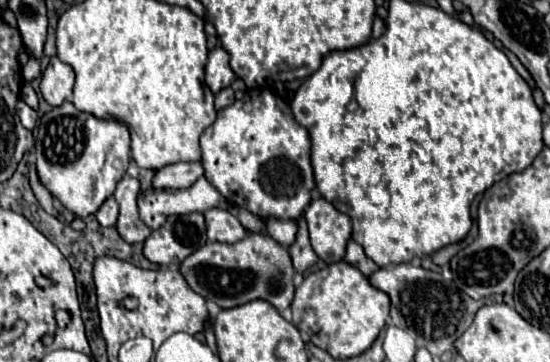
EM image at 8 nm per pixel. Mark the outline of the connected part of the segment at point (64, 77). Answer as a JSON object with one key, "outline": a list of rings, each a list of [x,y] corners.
{"outline":[[[53,56],[49,66],[43,70],[43,80],[41,80],[41,94],[45,102],[53,108],[61,106],[65,100],[71,98],[73,84],[75,84],[73,68],[63,64],[57,56]]]}

